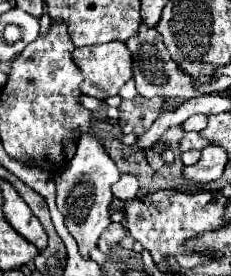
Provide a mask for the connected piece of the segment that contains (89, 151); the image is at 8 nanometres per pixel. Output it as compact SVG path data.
M85 134L81 142L77 142L75 156L57 172L57 208L65 216L65 226L77 238L79 250L83 256L97 246L99 234L111 224L109 220L109 204L113 200L111 184L119 180L119 170L115 162L105 152L101 140L95 134Z

